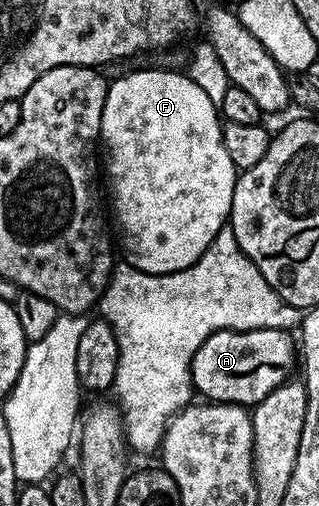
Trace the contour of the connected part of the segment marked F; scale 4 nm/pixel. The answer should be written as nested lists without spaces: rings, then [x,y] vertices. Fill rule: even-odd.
[[[183,70],[132,71],[108,84],[100,143],[103,166],[108,166],[108,191],[120,226],[118,243],[124,246],[123,258],[151,275],[174,273],[194,265],[228,223],[238,174],[230,153],[226,153],[218,104],[210,101]]]

